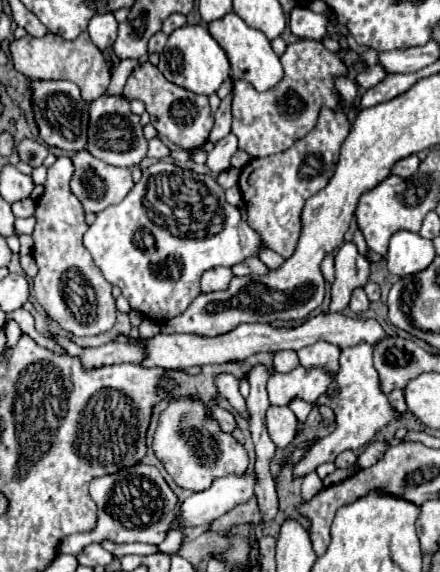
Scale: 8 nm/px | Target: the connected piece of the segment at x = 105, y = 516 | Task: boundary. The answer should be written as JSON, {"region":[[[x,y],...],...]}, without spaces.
{"region":[[[136,463],[128,469],[120,469],[112,475],[104,475],[90,481],[90,497],[98,507],[98,527],[90,533],[76,533],[60,543],[60,553],[78,555],[88,543],[102,543],[110,539],[114,543],[154,543],[160,545],[176,519],[178,497],[168,487],[160,471],[152,465]]]}

